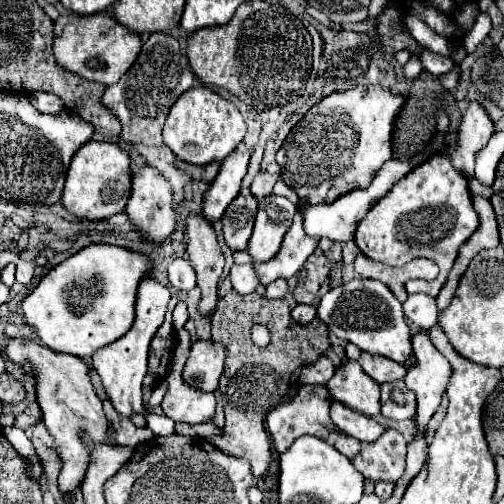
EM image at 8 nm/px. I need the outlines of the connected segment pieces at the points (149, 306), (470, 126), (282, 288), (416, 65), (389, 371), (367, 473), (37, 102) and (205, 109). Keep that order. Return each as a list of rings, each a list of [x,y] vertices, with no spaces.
[[[147,276],[145,280],[141,280],[139,288],[137,288],[135,322],[133,322],[133,326],[129,328],[129,332],[123,338],[115,340],[113,344],[107,344],[107,346],[99,348],[93,354],[93,368],[101,376],[109,400],[113,402],[115,410],[119,414],[127,416],[127,418],[133,412],[145,414],[143,398],[141,398],[141,384],[143,384],[143,378],[147,374],[147,352],[149,352],[151,338],[155,336],[155,330],[159,330],[159,326],[163,324],[169,300],[171,300],[169,288],[159,284],[153,276]]]
[[[471,102],[459,128],[457,148],[447,148],[441,152],[451,156],[453,166],[461,170],[467,180],[471,180],[471,174],[475,170],[475,154],[487,144],[493,130],[493,120],[489,118],[487,110],[479,102]]]
[[[275,280],[275,282],[271,282],[271,284],[267,286],[265,296],[267,296],[267,298],[285,298],[287,292],[289,292],[287,280]]]
[[[421,46],[419,48],[419,52],[417,54],[413,54],[411,56],[411,60],[405,64],[405,78],[417,78],[419,76],[419,72],[423,70],[423,66],[421,66],[421,52],[425,50],[425,46]]]
[[[369,352],[361,354],[359,364],[363,366],[365,374],[369,374],[377,384],[401,380],[401,378],[405,378],[405,372],[407,372],[403,364],[391,362],[389,358],[383,358],[383,356],[373,356]]]
[[[389,428],[377,442],[365,442],[353,458],[357,470],[369,480],[397,482],[405,470],[407,440],[395,428]]]
[[[33,92],[27,98],[43,114],[59,114],[61,110],[65,110],[63,100],[59,100],[59,96],[49,94],[49,92]]]
[[[193,86],[183,94],[175,106],[171,106],[169,116],[163,126],[163,142],[173,150],[173,154],[187,164],[209,164],[227,158],[245,138],[245,120],[241,112],[217,92],[207,86]]]

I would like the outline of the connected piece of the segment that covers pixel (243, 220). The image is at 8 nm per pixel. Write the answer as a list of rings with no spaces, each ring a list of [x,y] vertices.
[[[239,194],[225,210],[221,222],[223,222],[223,234],[225,242],[233,250],[245,250],[249,236],[253,232],[253,222],[257,214],[257,198],[253,194]]]

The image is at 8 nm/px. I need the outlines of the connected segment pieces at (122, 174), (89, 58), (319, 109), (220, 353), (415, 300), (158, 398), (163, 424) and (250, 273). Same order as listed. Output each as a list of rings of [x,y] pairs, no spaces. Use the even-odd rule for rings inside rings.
[[[87,142],[71,160],[71,166],[67,170],[65,178],[65,190],[61,196],[61,204],[67,212],[79,218],[89,220],[105,220],[113,214],[123,212],[125,202],[129,198],[131,190],[131,166],[129,166],[129,154],[119,148],[115,142]]]
[[[65,14],[55,20],[53,28],[53,56],[61,68],[79,74],[85,80],[101,82],[105,86],[119,82],[119,78],[131,68],[141,50],[141,38],[121,26],[111,14],[75,16]]]
[[[351,86],[351,90],[339,90],[329,94],[319,104],[315,104],[289,132],[281,150],[277,152],[277,164],[281,166],[281,178],[287,186],[291,186],[301,200],[309,204],[323,204],[333,202],[341,194],[347,194],[355,188],[367,188],[377,174],[377,170],[393,158],[393,128],[399,110],[405,104],[403,94],[393,94],[389,88],[367,90],[365,86]]]
[[[195,340],[191,346],[191,356],[185,364],[183,378],[187,384],[213,392],[219,386],[219,376],[223,372],[227,348],[213,340]]]
[[[411,294],[407,302],[403,302],[403,312],[411,322],[415,322],[419,328],[425,330],[435,326],[439,316],[437,300],[431,298],[429,294]]]
[[[163,381],[160,385],[154,388],[147,402],[148,408],[153,408],[161,404],[165,396],[165,392],[167,391],[167,388],[168,388],[168,384],[166,381]]]
[[[145,414],[147,426],[153,430],[155,436],[169,436],[175,432],[175,422],[167,416],[159,416],[159,414]]]
[[[233,264],[231,266],[231,284],[239,294],[251,294],[259,286],[259,276],[255,274],[255,264]]]

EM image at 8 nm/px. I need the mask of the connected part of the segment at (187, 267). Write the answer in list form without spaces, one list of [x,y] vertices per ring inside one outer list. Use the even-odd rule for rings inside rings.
[[[175,258],[169,264],[169,280],[179,290],[185,290],[185,292],[193,290],[197,278],[195,278],[195,270],[193,270],[191,262],[185,258]]]

